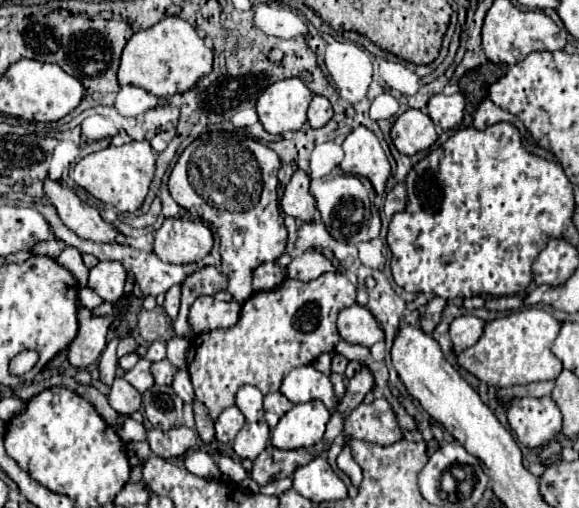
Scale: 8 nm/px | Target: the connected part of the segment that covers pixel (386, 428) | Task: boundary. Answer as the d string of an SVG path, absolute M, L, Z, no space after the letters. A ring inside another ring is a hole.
M380 399L380 405L356 407L356 411L352 411L352 415L346 419L344 433L352 439L374 445L392 445L404 437L386 399Z

